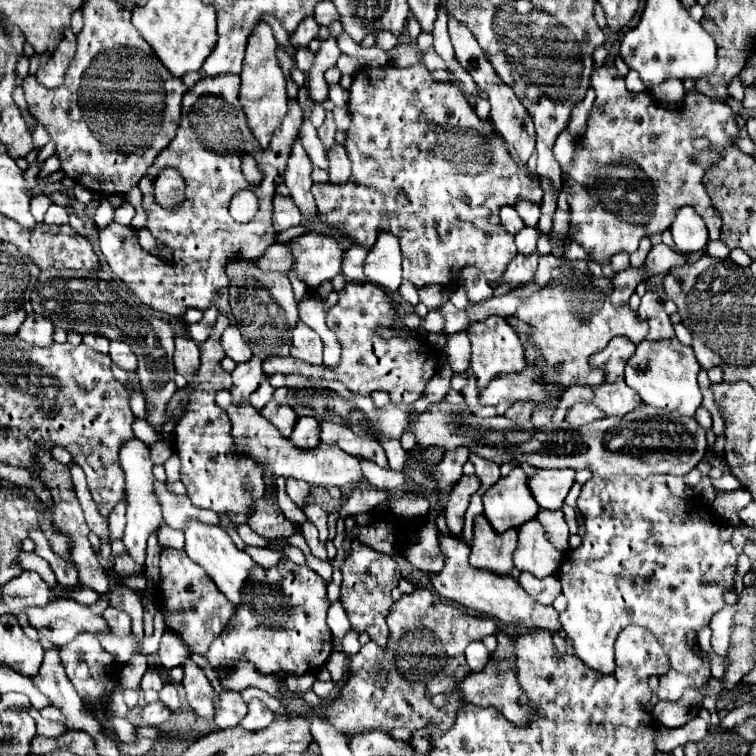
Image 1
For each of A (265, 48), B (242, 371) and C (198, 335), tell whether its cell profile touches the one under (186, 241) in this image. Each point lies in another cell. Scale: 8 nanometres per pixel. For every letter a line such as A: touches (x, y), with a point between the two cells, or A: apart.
A: touches (246, 116)
B: apart
C: touches (214, 307)

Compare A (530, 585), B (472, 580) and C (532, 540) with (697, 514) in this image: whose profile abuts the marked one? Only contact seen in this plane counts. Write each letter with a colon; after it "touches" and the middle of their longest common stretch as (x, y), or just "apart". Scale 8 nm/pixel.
A: touches (559, 581)
B: touches (559, 620)
C: touches (561, 563)

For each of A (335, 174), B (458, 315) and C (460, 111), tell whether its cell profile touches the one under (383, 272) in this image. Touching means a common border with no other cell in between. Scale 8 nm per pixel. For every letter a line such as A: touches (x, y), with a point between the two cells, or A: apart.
A: apart
B: apart
C: touches (398, 243)

